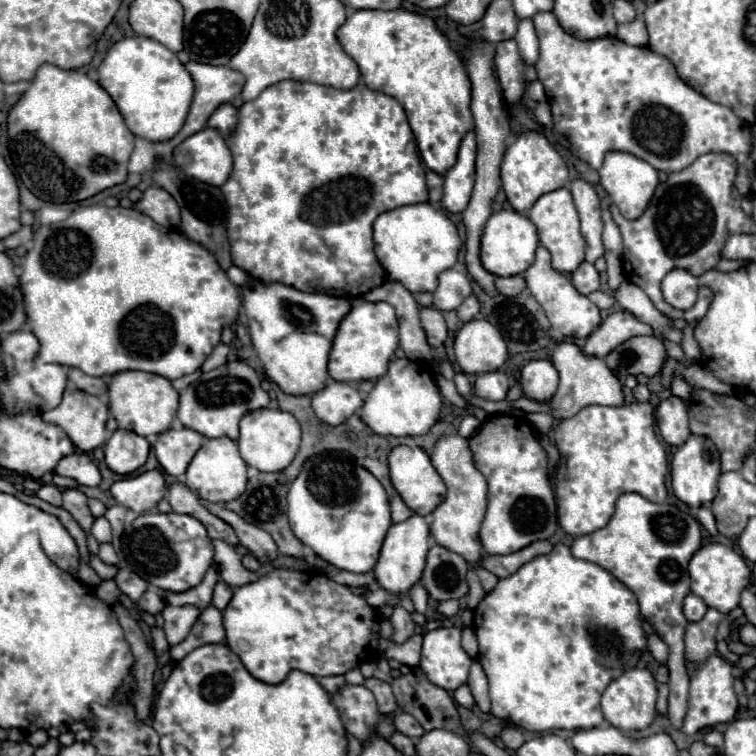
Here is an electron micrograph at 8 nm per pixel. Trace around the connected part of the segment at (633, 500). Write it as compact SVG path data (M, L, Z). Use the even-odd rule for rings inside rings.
M623 494L617 500L615 514L609 524L597 532L577 536L571 544L575 558L593 562L621 580L639 600L641 616L669 644L669 708L667 718L675 730L681 730L689 706L689 676L685 672L683 634L687 618L683 616L683 600L689 590L687 564L701 548L701 526L697 520L671 504L653 504L641 494Z

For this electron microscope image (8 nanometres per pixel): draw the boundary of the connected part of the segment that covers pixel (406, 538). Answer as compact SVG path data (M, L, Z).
M413 514L409 520L403 520L399 524L393 524L385 536L381 556L373 568L377 582L395 594L405 594L415 586L423 574L425 568L425 556L429 550L429 524L423 516Z

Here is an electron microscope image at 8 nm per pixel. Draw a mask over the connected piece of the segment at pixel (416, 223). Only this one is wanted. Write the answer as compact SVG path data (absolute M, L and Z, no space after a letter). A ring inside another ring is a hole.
M429 202L383 212L373 224L373 242L375 254L387 276L401 282L413 294L433 292L433 288L437 288L437 276L455 266L461 248L461 238L455 224L443 210Z

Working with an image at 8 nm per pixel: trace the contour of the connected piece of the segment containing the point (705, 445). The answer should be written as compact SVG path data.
M695 436L691 438L675 452L671 460L671 484L673 484L673 494L685 502L689 508L697 510L701 504L709 504L713 496L717 496L717 480L719 480L719 452L715 444L705 438L705 436Z

